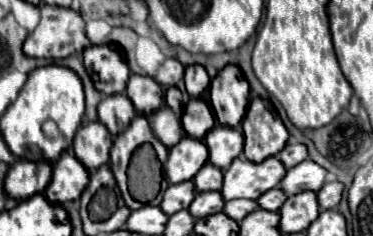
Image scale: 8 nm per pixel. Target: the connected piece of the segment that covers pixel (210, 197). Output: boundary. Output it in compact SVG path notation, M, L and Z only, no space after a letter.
M213 190L213 192L197 194L195 200L193 200L191 206L189 206L189 212L191 212L195 218L205 218L205 216L211 216L211 214L221 212L221 210L223 210L223 204L225 204L225 200L221 198L221 192Z

